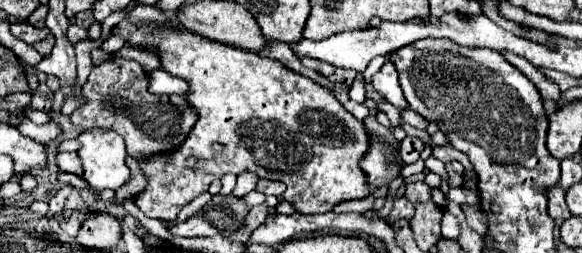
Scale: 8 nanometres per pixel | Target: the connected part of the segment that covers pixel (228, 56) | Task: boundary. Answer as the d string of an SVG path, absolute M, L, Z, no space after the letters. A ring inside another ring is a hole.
M126 18L112 28L112 34L122 36L130 46L156 52L162 70L188 82L188 92L184 98L198 112L196 124L174 152L138 158L138 164L146 176L146 188L134 198L134 202L146 216L162 222L174 222L186 204L204 194L210 182L220 180L228 172L254 172L260 178L284 182L288 186L284 198L302 214L328 212L338 202L368 196L368 184L364 182L364 172L358 164L360 154L368 150L364 124L356 120L328 88L302 74L296 74L278 60L208 40L206 36L190 32L184 26L132 26ZM214 142L222 142L226 146L222 156L212 154Z

